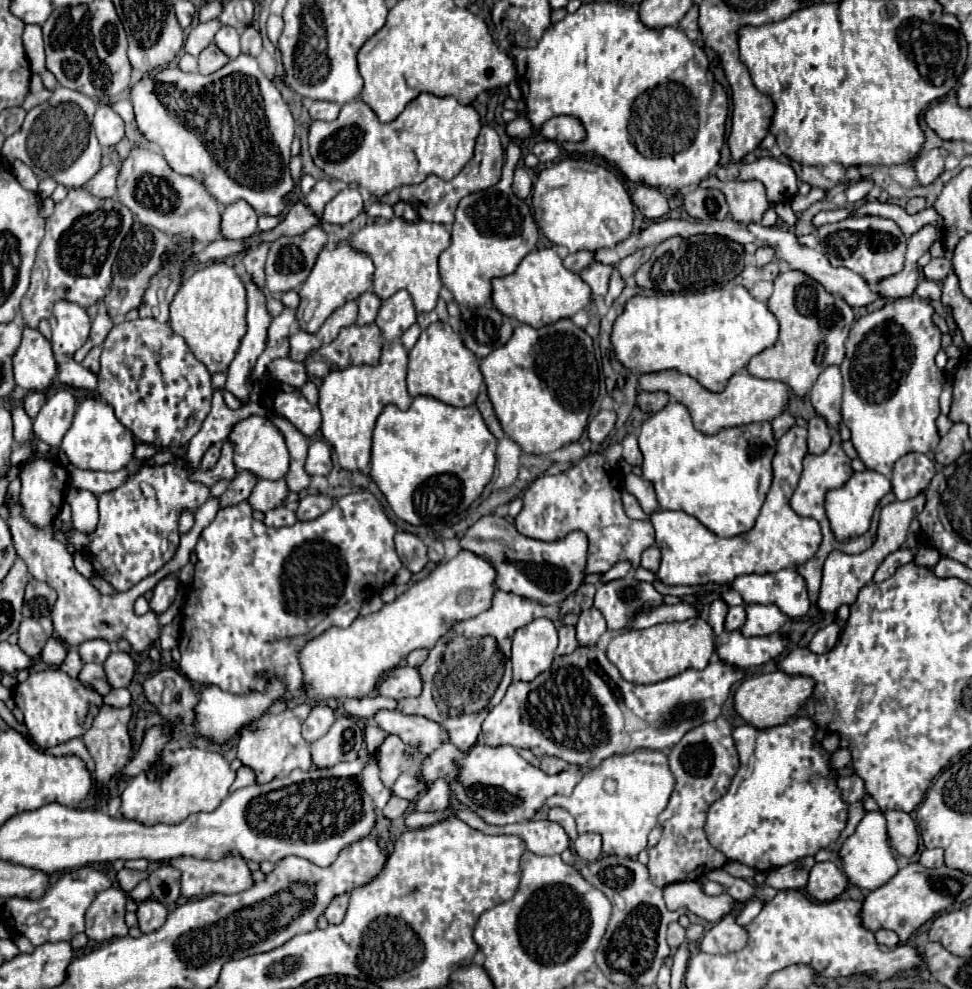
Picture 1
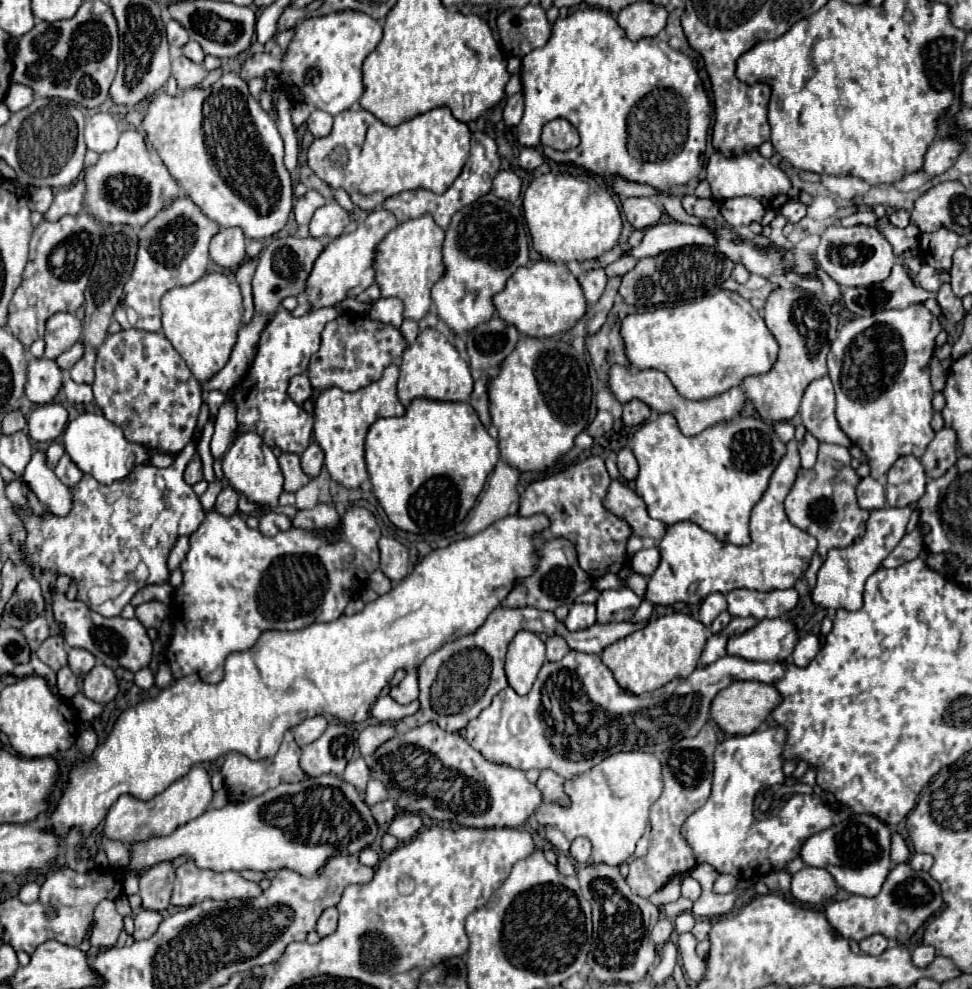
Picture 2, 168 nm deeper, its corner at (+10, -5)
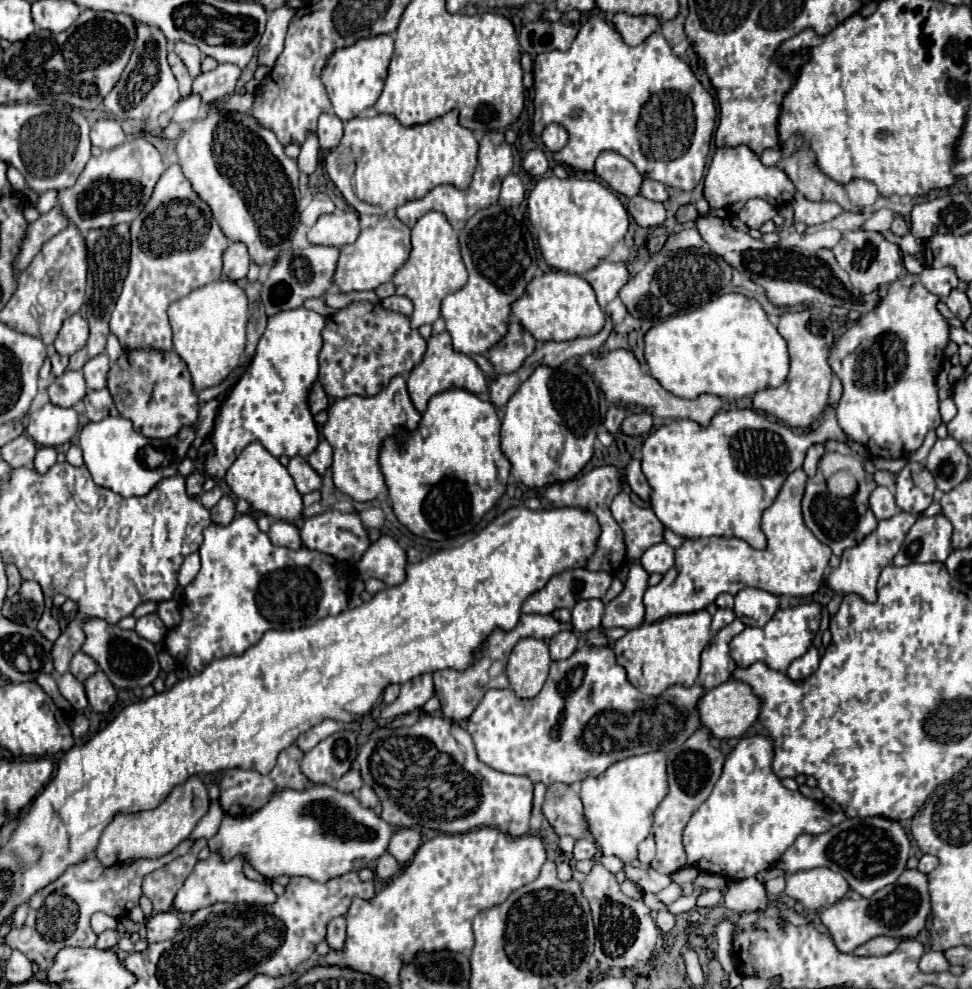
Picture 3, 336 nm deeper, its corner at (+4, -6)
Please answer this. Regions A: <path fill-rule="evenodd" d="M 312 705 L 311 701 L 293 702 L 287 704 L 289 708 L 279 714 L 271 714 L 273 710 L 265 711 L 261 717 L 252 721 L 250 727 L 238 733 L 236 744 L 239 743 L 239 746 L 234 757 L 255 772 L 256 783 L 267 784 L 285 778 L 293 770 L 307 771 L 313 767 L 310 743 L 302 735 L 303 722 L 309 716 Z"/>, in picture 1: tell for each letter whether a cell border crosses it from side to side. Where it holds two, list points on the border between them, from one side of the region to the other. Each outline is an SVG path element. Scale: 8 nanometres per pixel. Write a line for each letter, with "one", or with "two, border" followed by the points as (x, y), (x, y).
A: one

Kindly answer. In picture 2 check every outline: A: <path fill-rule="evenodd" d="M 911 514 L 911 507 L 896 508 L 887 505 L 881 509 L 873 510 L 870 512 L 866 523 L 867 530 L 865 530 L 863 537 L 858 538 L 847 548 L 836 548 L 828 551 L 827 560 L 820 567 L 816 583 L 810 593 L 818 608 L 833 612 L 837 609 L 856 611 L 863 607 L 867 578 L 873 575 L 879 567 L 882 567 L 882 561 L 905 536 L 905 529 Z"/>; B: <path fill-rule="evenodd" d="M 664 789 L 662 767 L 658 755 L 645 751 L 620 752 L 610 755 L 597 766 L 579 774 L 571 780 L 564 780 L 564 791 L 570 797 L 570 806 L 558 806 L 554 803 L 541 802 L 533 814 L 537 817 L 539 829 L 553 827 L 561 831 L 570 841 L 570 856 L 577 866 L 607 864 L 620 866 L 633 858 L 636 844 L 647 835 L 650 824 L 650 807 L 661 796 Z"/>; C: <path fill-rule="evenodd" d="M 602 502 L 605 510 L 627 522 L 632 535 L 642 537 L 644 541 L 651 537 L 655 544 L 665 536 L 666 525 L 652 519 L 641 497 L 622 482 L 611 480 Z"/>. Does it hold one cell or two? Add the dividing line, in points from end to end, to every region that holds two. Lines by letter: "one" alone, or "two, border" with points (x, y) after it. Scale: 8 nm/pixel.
A: one
B: two, border (570, 842), (577, 836), (584, 836), (591, 843), (591, 862)
C: one

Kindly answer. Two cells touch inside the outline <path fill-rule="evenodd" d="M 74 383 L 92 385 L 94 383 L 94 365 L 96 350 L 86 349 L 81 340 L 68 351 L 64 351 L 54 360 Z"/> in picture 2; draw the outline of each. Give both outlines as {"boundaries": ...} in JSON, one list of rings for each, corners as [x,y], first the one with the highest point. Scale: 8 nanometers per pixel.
{"boundaries":[[[[79,340],[73,347],[69,348],[68,351],[64,351],[61,355],[58,355],[57,359],[54,361],[65,374],[68,374],[72,367],[74,367],[75,363],[77,363],[77,360],[81,359],[85,350],[85,344]]],[[[86,349],[81,359],[77,360],[68,373],[74,383],[92,385],[94,383],[94,365],[96,363],[96,350]]]]}

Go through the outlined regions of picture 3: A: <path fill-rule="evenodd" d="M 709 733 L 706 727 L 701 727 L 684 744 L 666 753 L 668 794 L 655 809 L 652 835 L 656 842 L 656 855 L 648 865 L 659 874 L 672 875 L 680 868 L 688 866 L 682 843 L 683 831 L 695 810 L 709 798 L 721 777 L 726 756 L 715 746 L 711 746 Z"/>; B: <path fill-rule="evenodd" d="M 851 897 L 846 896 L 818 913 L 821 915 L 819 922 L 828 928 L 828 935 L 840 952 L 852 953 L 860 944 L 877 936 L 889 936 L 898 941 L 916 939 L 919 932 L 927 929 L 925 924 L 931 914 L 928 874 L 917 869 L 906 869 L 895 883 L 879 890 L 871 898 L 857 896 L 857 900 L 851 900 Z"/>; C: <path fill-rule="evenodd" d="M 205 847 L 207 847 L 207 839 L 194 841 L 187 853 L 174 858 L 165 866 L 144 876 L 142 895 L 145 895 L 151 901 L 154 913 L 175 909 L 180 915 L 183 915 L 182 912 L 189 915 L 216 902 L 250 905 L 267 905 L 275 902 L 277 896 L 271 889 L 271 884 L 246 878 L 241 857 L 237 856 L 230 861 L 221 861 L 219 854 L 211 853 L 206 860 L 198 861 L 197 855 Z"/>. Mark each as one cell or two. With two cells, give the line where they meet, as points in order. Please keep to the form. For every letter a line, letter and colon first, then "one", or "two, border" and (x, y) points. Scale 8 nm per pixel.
A: one
B: one
C: two, border (197, 860), (176, 891), (172, 902), (173, 908)

